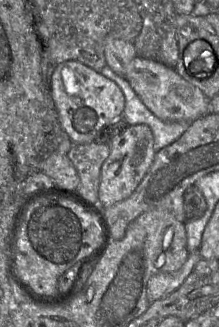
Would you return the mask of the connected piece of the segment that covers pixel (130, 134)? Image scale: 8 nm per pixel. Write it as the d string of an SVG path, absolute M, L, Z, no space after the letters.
M146 124L128 125L109 142L110 153L101 167L98 200L103 208L129 197L149 170L154 156L154 139Z

